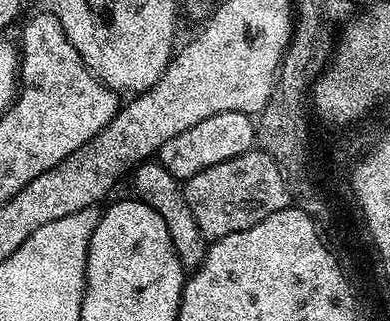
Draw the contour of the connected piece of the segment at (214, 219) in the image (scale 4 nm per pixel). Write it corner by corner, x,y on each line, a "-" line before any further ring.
260,149
221,161
221,165
201,169
201,173
185,180
182,188
189,210
208,241
249,229
257,225
257,221
269,217
269,213
277,213
293,203
286,180
275,170
272,158

